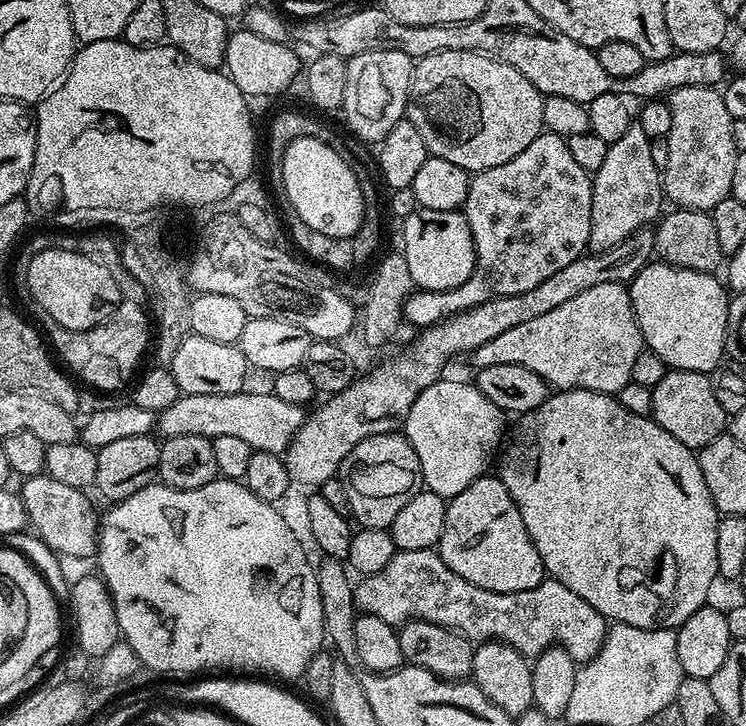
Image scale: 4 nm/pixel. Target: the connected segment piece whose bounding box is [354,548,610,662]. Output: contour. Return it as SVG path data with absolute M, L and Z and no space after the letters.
M431 548L405 552L397 550L394 558L390 558L390 562L386 562L386 566L378 570L378 574L365 576L359 583L354 588L354 603L365 616L382 618L382 622L390 622L394 626L403 626L410 620L425 620L449 628L452 632L459 632L461 636L473 642L501 640L529 658L541 656L546 649L559 646L566 649L577 662L593 660L598 650L602 650L610 627L609 621L605 620L602 614L598 614L598 610L594 610L594 606L590 606L586 598L578 598L578 594L574 594L570 586L562 586L562 582L545 578L542 583L530 590L517 592L482 590L482 586L466 582L462 574L454 574L454 570L446 566L439 551Z

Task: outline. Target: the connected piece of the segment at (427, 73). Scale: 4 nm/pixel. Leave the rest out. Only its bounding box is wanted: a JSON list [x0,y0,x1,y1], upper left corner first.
[406,50,545,174]

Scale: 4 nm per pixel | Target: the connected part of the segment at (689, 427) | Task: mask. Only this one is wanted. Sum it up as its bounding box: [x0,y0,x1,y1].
[651,370,730,450]

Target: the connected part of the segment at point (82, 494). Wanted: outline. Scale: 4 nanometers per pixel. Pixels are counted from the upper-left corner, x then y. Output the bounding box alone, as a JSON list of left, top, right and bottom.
[18,474,98,557]

